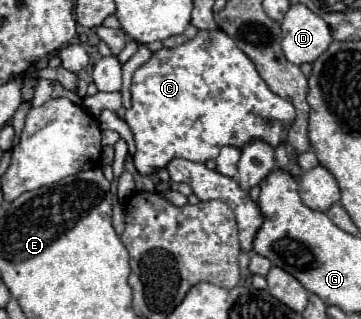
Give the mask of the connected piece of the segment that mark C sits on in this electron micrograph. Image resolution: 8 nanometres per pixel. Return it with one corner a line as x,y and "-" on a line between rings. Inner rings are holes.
199,31
191,41
161,49
151,55
151,59
133,73
133,105
125,111
123,119
135,135
135,167
141,175
153,175
159,169
165,169
171,159
183,157
195,163
205,163
215,159
225,145
243,147
251,141
267,141
277,147
285,143
287,129
295,121
295,107
275,95
267,83
257,73
253,61
241,51
235,41
221,31

